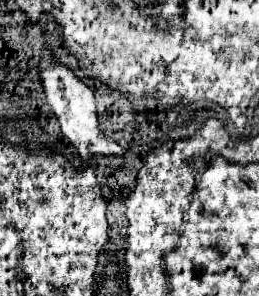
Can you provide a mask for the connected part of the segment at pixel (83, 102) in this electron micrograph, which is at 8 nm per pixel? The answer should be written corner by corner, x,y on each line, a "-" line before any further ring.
45,44
43,54
41,54
41,60
39,60
39,80
43,84
47,102
53,108
53,112
55,112
59,124
61,124
63,136
77,148
77,152
81,154
83,160
87,160
91,156
97,156
97,154
105,154
105,156
111,156
111,154
119,154
121,156
123,154
123,150
119,148
119,144
113,142
113,140
107,140
99,132
99,128
97,128
97,110
95,110
93,90
87,88
73,74
73,70
69,66
61,64
59,60
55,60
49,44

